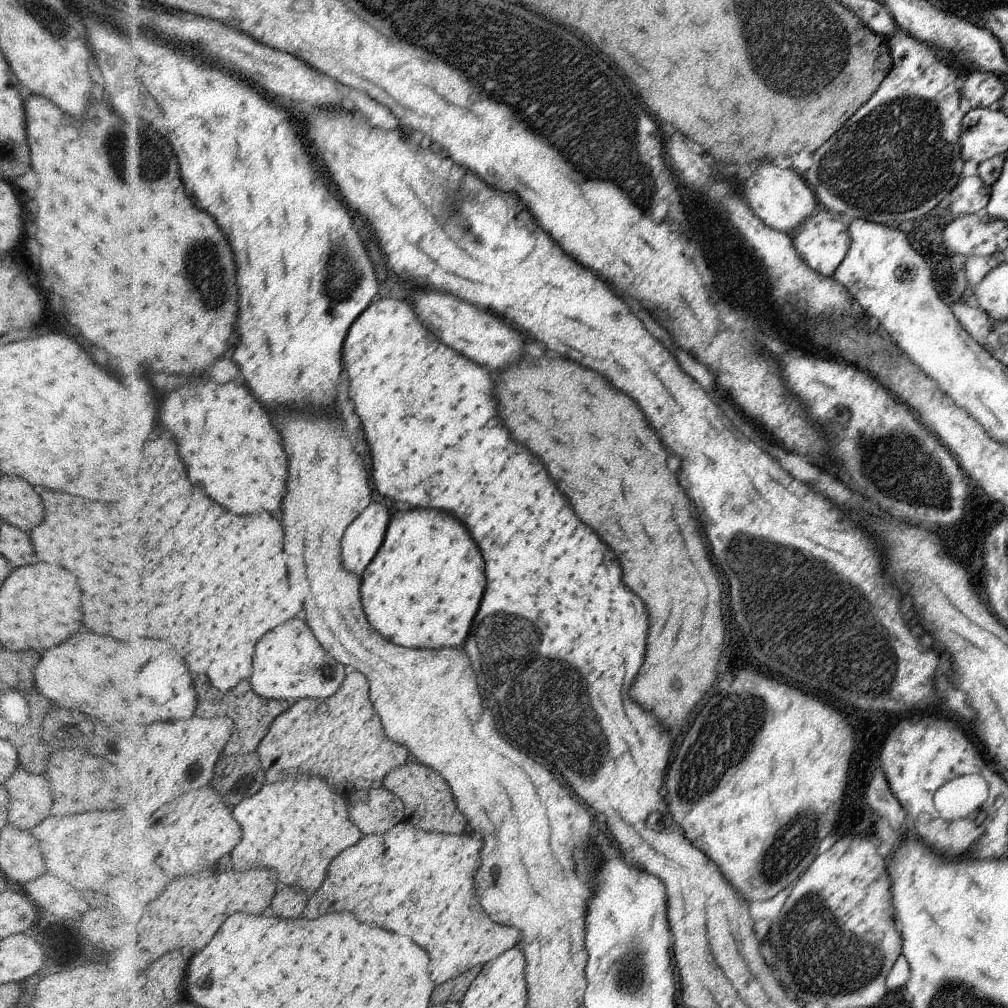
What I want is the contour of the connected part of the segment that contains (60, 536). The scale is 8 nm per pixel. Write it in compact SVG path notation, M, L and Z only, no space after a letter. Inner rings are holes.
M188 486L188 506L184 506L184 516L180 516L176 524L164 520L168 554L160 564L150 566L144 572L128 568L128 564L132 564L132 546L144 544L128 544L128 528L120 528L122 508L104 506L104 502L92 502L50 489L40 490L40 493L46 514L29 535L40 562L64 564L64 568L76 576L76 582L80 584L80 600L84 600L84 626L96 634L116 636L120 640L138 640L142 636L168 640L182 650L193 674L210 676L222 690L234 690L243 680L251 679L255 674L259 642L274 628L300 616L304 610L302 602L294 602L290 590L284 526L270 512L236 514L214 502L200 486Z

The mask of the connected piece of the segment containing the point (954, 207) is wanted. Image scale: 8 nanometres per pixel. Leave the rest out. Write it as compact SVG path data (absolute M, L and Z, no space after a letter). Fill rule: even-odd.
M978 175L963 177L948 196L951 216L956 218L982 210L988 204L990 195L991 187L987 187Z

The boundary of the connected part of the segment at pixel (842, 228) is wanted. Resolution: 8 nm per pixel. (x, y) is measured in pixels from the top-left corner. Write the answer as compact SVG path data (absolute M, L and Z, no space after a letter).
M818 209L788 234L801 260L823 277L833 276L851 245L848 227L836 216L836 212L829 209Z

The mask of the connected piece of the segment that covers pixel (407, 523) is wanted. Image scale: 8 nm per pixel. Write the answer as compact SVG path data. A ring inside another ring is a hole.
M408 510L402 514L402 518L394 518L396 516L392 516L392 524L387 526L384 548L379 549L376 564L368 567L368 574L363 580L364 606L368 608L368 616L372 616L372 624L376 624L384 636L408 648L440 648L462 644L470 632L486 588L484 560L476 542L462 522L442 510Z

